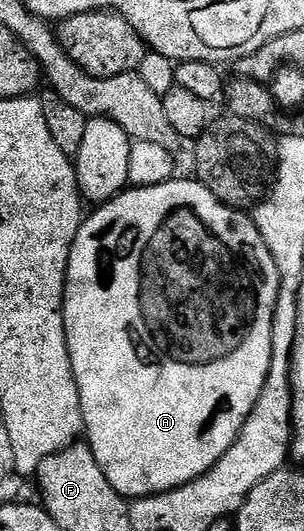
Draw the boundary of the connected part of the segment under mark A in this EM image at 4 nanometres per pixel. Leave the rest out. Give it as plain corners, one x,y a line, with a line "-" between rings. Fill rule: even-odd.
172,179
161,183
157,187
141,187
140,189
131,187
111,201
98,206
94,210
95,214
92,217
90,214
84,220
83,226
79,228
79,234
73,243
71,254
69,255
67,286
63,292
63,322
65,323
65,335
67,336
73,375
79,388
79,406
83,412
85,441
86,444
90,445
93,455
101,467
101,471
105,471
105,479
109,479
109,483
124,499
154,497
156,493
164,493
170,489
187,485
193,479
205,475
219,462
221,455
225,455
225,451
229,451
229,447
233,447
241,427
245,427
245,423
257,403
257,395
261,395
261,391
265,387
265,375
269,375
271,348
273,347
273,311
277,307
277,291
279,290
277,263
273,263
273,255
269,255
269,247
265,247
265,239
261,239
261,231
257,231
254,220
246,212
230,209
225,203
221,203
217,199
217,195
213,195
213,191
209,191
209,187
205,187
198,179
190,179
191,181
179,180

